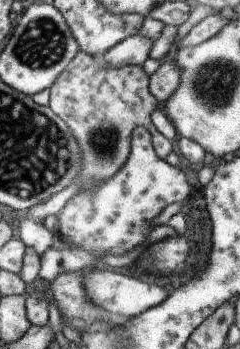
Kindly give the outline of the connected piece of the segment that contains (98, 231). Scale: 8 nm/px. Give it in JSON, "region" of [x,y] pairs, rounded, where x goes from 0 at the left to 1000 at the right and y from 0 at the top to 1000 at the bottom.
{"region":[[[571,361],[546,390],[546,415],[550,418],[533,458],[521,464],[521,473],[479,499],[479,504],[471,504],[463,513],[450,513],[438,524],[417,524],[417,533],[400,536],[400,544],[383,547],[379,553],[321,550],[321,556],[304,562],[279,579],[279,585],[271,585],[271,593],[238,616],[250,639],[250,653],[238,665],[254,665],[271,676],[296,682],[296,688],[321,699],[313,711],[338,711],[354,719],[463,716],[458,728],[479,731],[496,731],[521,719],[546,716],[550,711],[563,711],[563,705],[588,699],[588,693],[604,688],[613,670],[621,670],[621,665],[642,656],[621,656],[613,650],[613,636],[638,630],[638,625],[663,616],[667,607],[696,590],[733,579],[758,579],[792,556],[792,530],[783,527],[783,513],[775,510],[771,499],[763,499],[763,493],[754,493],[742,479],[713,476],[667,438],[638,433],[633,393],[617,370],[604,370],[596,361]]]}

